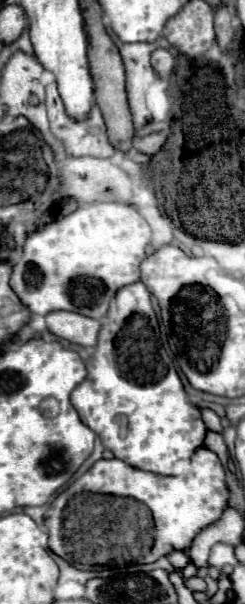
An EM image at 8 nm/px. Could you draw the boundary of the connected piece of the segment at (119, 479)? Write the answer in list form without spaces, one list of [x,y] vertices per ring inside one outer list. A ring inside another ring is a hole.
[[[198,448],[194,454],[194,462],[192,468],[186,474],[180,476],[158,476],[152,472],[144,472],[144,470],[136,470],[128,464],[124,464],[118,458],[112,460],[98,460],[86,474],[82,474],[78,480],[74,480],[64,492],[60,492],[54,502],[50,504],[50,508],[46,510],[44,516],[44,524],[48,526],[48,546],[54,554],[68,558],[64,546],[62,546],[62,538],[60,538],[60,526],[62,526],[62,510],[66,506],[66,502],[82,492],[98,492],[98,494],[116,494],[116,496],[130,496],[136,498],[140,502],[144,502],[154,516],[154,526],[156,526],[156,538],[154,538],[154,546],[152,546],[152,562],[158,560],[160,556],[166,554],[166,550],[184,550],[192,544],[194,536],[208,524],[212,524],[214,520],[218,520],[222,516],[222,512],[228,508],[228,488],[226,488],[226,478],[224,478],[224,468],[218,460],[218,456],[214,452],[210,452],[208,448]]]

